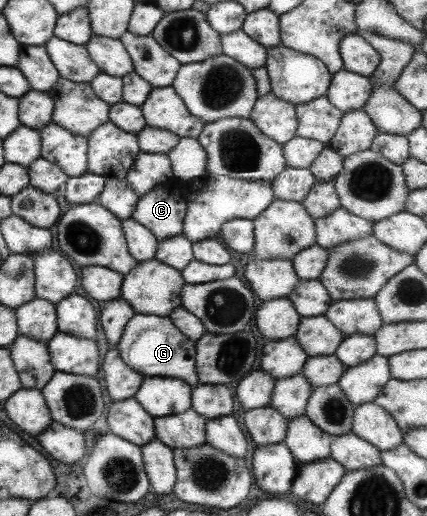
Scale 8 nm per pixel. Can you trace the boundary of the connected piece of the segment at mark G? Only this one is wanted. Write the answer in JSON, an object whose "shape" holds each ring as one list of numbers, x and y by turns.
{"shape":[[134,313,114,347,119,351,121,360,143,377,160,377,162,380,179,378,192,388,198,384,194,365,195,345,165,316]]}

